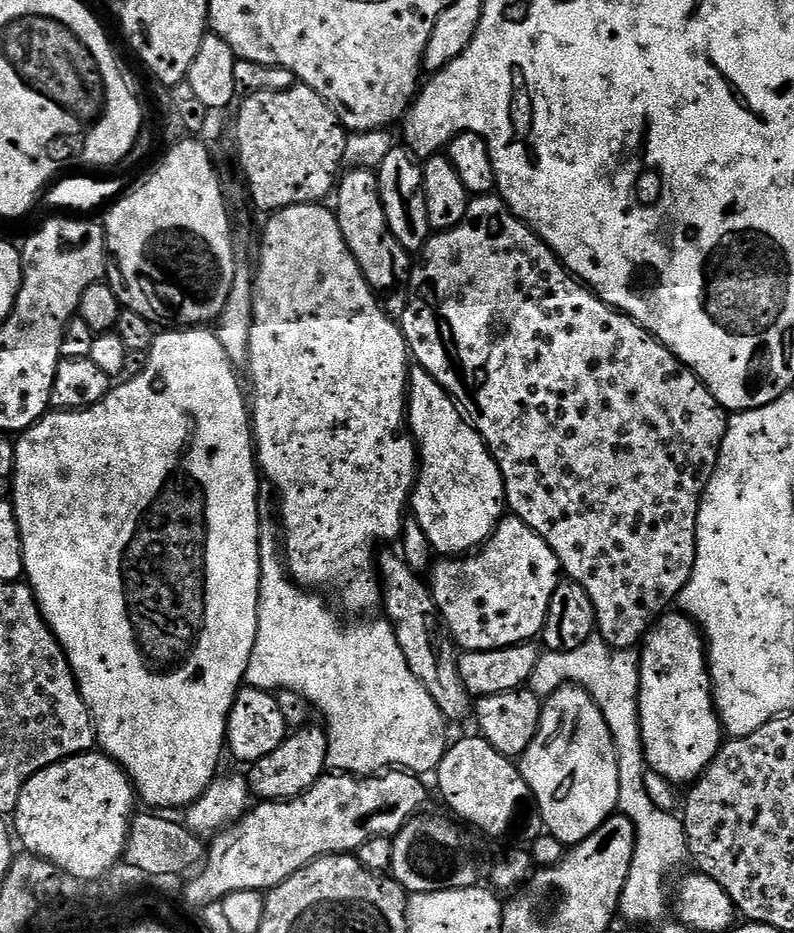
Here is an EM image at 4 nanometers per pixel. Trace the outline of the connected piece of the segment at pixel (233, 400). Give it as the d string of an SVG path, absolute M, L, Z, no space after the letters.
M188 326L188 327L185 327L185 328L184 328L184 329L183 329L183 330L176 330L176 331L180 331L180 332L163 332L163 331L161 331L161 332L160 332L160 333L159 333L159 335L157 335L157 338L156 338L156 340L155 340L155 341L154 341L154 343L152 343L152 347L151 347L151 348L149 348L149 349L148 349L148 354L149 354L149 364L148 364L148 365L146 365L146 366L144 366L144 369L143 369L143 370L142 370L142 374L140 374L140 375L139 375L139 376L138 376L138 377L135 377L135 378L134 378L134 379L133 379L133 380L130 380L130 381L126 381L126 382L124 382L124 383L117 383L117 384L116 384L116 385L115 385L115 387L113 387L113 389L112 389L112 391L111 391L111 392L108 392L108 393L107 393L107 394L106 394L106 398L102 398L102 402L98 402L98 403L97 403L97 404L95 404L95 405L94 405L94 406L90 406L90 407L89 407L89 408L87 408L87 409L86 409L86 410L82 410L82 411L81 411L81 412L61 412L61 411L59 411L59 410L52 410L52 411L49 411L49 412L48 412L48 413L47 413L47 414L46 414L46 415L45 415L45 416L44 416L44 417L42 417L42 418L41 418L41 419L40 419L40 421L39 421L39 422L37 422L37 424L33 424L33 425L32 425L32 427L31 427L31 428L27 428L27 430L25 430L25 432L23 432L23 434L22 434L22 435L21 435L21 436L20 436L20 437L19 437L19 439L17 439L17 440L16 440L16 441L15 441L15 444L14 444L14 447L15 447L15 449L16 449L16 471L15 471L15 473L14 473L14 479L13 479L13 481L12 481L12 491L11 491L11 493L10 493L10 503L11 503L11 505L12 505L12 507L13 507L13 509L14 509L14 511L15 511L15 513L16 513L16 524L17 524L17 526L18 526L18 527L20 527L20 550L21 550L21 552L23 552L23 554L24 554L24 576L25 576L25 577L26 577L26 583L27 583L27 585L28 585L28 587L29 587L29 588L31 588L31 590L32 590L32 593L34 593L34 594L35 594L35 595L36 595L36 601L37 601L37 602L38 602L38 603L40 603L40 612L41 612L41 614L43 614L43 615L44 615L44 619L45 619L45 620L47 620L47 622L48 622L48 625L50 625L50 626L51 626L51 627L52 627L52 633L54 633L54 635L55 635L55 636L56 636L56 637L57 637L57 638L58 638L58 642L59 642L59 643L60 643L60 645L62 645L62 646L63 646L63 647L64 647L64 653L65 653L65 654L66 654L66 658L67 658L67 659L68 659L68 661L69 661L69 662L70 662L70 666L71 666L71 667L72 667L72 673L74 673L74 674L75 674L75 675L76 675L76 681L77 681L77 682L78 682L78 686L79 686L79 687L80 687L80 693L81 693L81 694L82 694L82 698L83 698L83 699L84 699L84 701L85 701L85 702L86 702L86 706L87 706L87 707L88 707L88 709L90 709L90 711L92 711L92 724L93 724L93 725L94 725L94 726L95 726L95 727L96 727L96 743L97 743L97 745L98 745L98 748L99 748L99 751L101 751L101 752L103 752L103 753L104 753L104 755L105 755L105 756L108 756L108 757L110 757L110 758L111 758L111 759L112 759L112 761L113 761L113 762L115 762L115 764L118 764L118 765L119 765L119 766L120 766L120 769L121 769L121 770L122 770L122 771L123 771L123 772L124 772L124 773L126 773L126 775L128 775L128 777L130 777L130 779L132 779L132 786L133 786L133 788L135 788L135 790L136 790L136 795L137 795L137 797L139 797L139 799L140 799L140 800L141 800L141 801L143 801L143 803L144 803L144 800L145 800L145 802L146 802L146 803L148 803L148 804L145 804L145 805L148 805L148 806L151 806L151 807L152 807L152 808L153 808L153 809L156 809L156 810L172 810L172 809L168 809L168 808L180 808L180 810L184 810L184 809L187 809L187 807L188 807L188 805L190 805L190 804L192 804L192 803L194 803L194 802L195 802L195 800L196 800L196 799L197 799L197 798L199 798L199 797L200 797L200 795L201 795L201 794L202 794L202 793L203 793L203 792L205 792L205 790L206 790L206 789L208 789L208 788L209 788L209 786L211 786L211 784L212 784L212 781L213 781L213 780L215 780L215 779L216 779L216 777L217 777L217 775L218 775L218 769L216 769L216 767L218 767L218 766L219 766L219 764L220 764L220 755L222 755L222 754L223 754L223 755L225 755L225 752L226 752L226 741L227 741L227 739L228 739L228 715L229 715L229 714L230 714L230 710L231 710L231 709L232 709L232 703L233 703L233 702L234 702L234 698L235 698L235 697L236 697L236 693L237 693L237 692L239 692L239 691L240 691L240 689L241 689L241 687L242 687L242 685L243 685L243 684L244 684L244 675L245 675L245 674L246 674L246 670L247 670L247 669L248 669L248 663L249 663L249 662L250 662L250 654L251 654L251 653L252 653L252 651L253 651L253 650L254 650L254 642L255 642L255 641L256 641L256 635L257 635L257 634L258 634L258 606L259 606L259 605L260 605L260 530L261 530L261 527L262 527L262 521L260 521L260 504L259 504L259 502L258 502L258 501L256 501L256 495L258 495L258 494L259 494L259 492L260 492L260 484L261 484L261 485L262 485L262 476L261 476L261 473L260 473L260 472L259 472L259 471L258 471L258 461L257 461L257 458L256 458L256 449L255 449L255 447L254 447L254 437L253 437L253 435L252 435L252 422L251 422L251 419L250 419L250 404L249 404L249 401L248 401L248 400L247 400L247 399L246 399L246 392L245 392L245 389L244 389L244 392L243 392L243 390L242 390L242 389L240 389L240 380L239 380L239 378L238 378L238 377L236 377L236 372L237 372L237 369L236 369L236 368L235 368L235 367L234 367L234 365L233 365L233 363L232 363L232 361L231 361L231 360L229 360L229 359L228 359L228 355L227 355L227 354L226 354L226 350L225 350L225 349L224 349L224 347L223 347L223 346L222 346L222 342L221 342L221 341L220 341L220 339L219 339L219 337L217 337L217 336L216 336L216 334L215 334L215 331L212 331L212 330L209 330L209 329L208 329L208 328L207 328L207 327L204 327L204 326Z

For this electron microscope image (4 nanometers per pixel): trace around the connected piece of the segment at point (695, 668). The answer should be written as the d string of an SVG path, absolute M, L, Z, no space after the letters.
M669 610L657 619L642 641L640 657L640 729L644 757L651 771L662 774L673 786L691 786L714 762L722 747L722 729L712 701L712 679L708 673L708 649L699 624L679 610Z

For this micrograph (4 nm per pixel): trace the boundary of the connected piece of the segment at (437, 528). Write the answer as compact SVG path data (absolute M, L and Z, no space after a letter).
M419 366L408 373L406 424L420 453L420 471L416 473L410 501L411 515L426 530L426 538L430 538L437 557L463 558L485 544L506 515L500 468L456 401Z

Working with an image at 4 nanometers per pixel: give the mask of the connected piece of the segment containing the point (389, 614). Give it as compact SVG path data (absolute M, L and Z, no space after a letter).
M393 552L379 553L378 579L382 593L382 612L392 625L398 638L398 646L402 646L406 666L410 666L414 678L418 678L418 682L426 686L430 698L434 698L434 706L438 706L445 721L464 720L467 716L469 719L474 712L474 698L466 690L462 674L458 674L456 642L444 624L444 619L440 617L431 587L425 581L423 584L418 573L410 570L403 555Z

